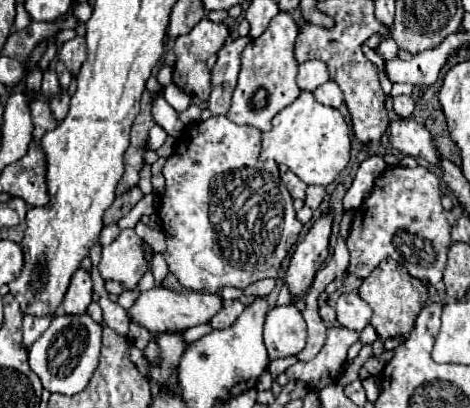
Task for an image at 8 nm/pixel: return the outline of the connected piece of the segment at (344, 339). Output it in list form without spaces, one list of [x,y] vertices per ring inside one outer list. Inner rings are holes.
[[[329,327],[327,341],[313,361],[297,361],[285,375],[293,381],[303,381],[307,387],[327,387],[337,383],[347,363],[349,347],[359,341],[359,333],[345,327]]]

